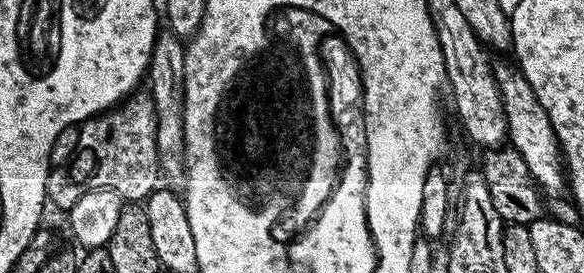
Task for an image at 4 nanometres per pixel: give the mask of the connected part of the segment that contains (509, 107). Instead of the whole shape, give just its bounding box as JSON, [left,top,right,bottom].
[494,66,567,196]

